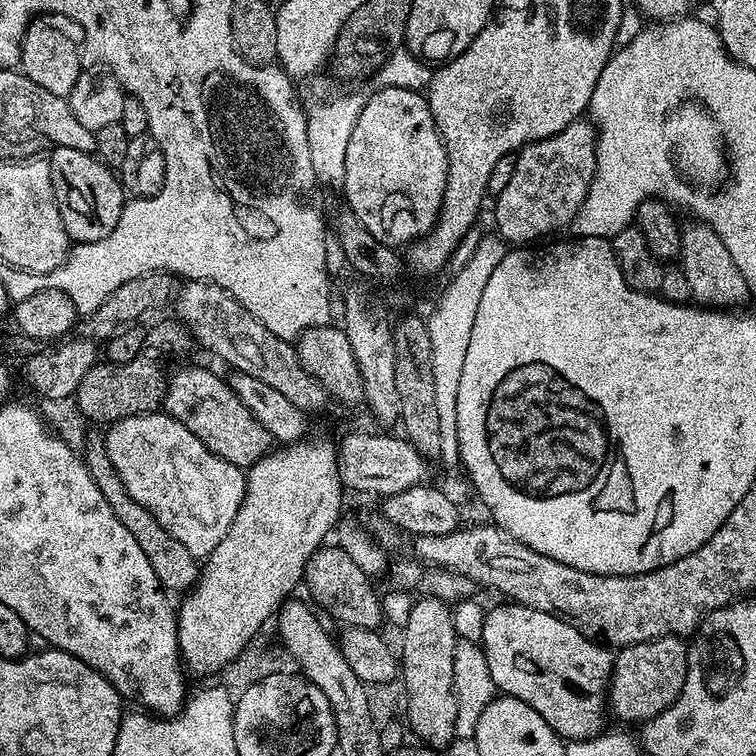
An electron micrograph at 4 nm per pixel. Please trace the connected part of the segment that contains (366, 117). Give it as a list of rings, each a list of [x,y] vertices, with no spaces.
[[[377,87],[377,92],[365,99],[362,110],[358,114],[358,122],[354,122],[354,130],[350,134],[350,142],[346,142],[346,174],[342,183],[344,196],[348,199],[347,209],[356,215],[358,222],[374,234],[374,238],[379,244],[385,244],[387,248],[403,249],[411,245],[413,240],[421,239],[426,233],[436,225],[436,213],[442,206],[442,198],[446,190],[446,178],[448,177],[448,155],[444,149],[444,140],[440,137],[440,131],[436,128],[434,118],[430,114],[428,97],[423,91],[414,88],[385,88]]]

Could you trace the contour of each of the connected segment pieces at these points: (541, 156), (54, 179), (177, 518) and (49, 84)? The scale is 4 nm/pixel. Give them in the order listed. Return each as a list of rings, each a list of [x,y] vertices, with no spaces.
[[[581,118],[570,122],[566,130],[554,134],[545,140],[533,144],[525,144],[515,153],[516,161],[512,164],[512,173],[496,200],[496,228],[495,235],[512,246],[528,246],[539,236],[548,236],[559,228],[573,223],[578,210],[584,204],[586,194],[590,190],[590,182],[596,173],[596,130],[593,121]]]
[[[53,147],[51,151],[52,156],[47,157],[50,182],[54,186],[58,214],[62,214],[62,226],[69,241],[89,244],[96,242],[98,238],[106,238],[106,234],[110,234],[110,230],[118,226],[118,218],[122,218],[126,203],[125,185],[109,165],[91,152],[57,147]]]
[[[164,410],[134,414],[103,433],[104,449],[126,486],[126,494],[146,506],[154,518],[190,554],[206,558],[226,538],[244,497],[245,473],[218,454],[211,453],[186,426]]]
[[[41,14],[24,30],[20,40],[19,71],[23,72],[30,82],[38,82],[42,90],[67,98],[74,90],[82,71],[80,65],[80,48],[84,44],[84,31],[78,22],[62,14]]]

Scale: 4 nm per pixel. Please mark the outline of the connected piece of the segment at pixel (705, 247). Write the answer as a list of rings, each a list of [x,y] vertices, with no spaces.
[[[691,222],[680,229],[679,267],[683,269],[686,282],[689,283],[692,300],[705,308],[732,310],[748,296],[750,285],[747,278],[734,266],[734,258],[730,258],[730,250],[726,250],[726,242],[718,238],[718,234],[708,224]]]

